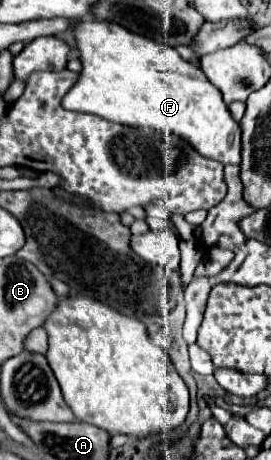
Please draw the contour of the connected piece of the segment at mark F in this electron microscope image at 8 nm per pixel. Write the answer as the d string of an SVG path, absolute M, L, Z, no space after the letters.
M96 17L78 21L74 27L74 37L80 51L82 69L76 85L62 99L64 109L92 113L122 125L150 127L160 133L176 133L204 157L222 161L224 165L240 165L240 125L232 119L222 93L206 79L200 67L184 61L176 49L160 41L150 41L148 37L122 29L122 25L114 25L112 21L102 21Z

